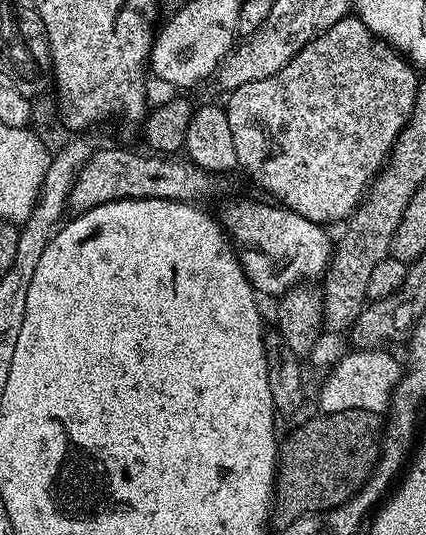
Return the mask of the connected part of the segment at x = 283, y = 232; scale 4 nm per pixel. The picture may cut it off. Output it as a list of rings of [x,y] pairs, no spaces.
[[[230,202],[220,213],[220,221],[250,285],[259,295],[281,296],[296,285],[325,275],[330,264],[332,238],[322,231],[325,229],[319,223],[281,204],[266,202]]]

